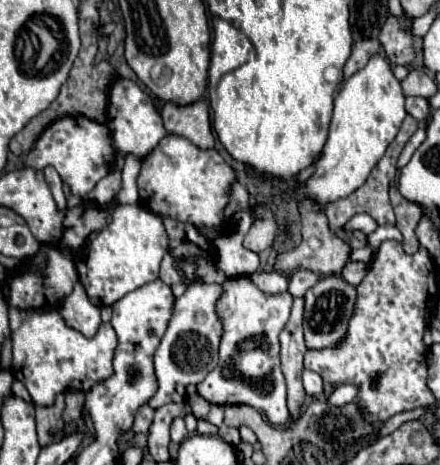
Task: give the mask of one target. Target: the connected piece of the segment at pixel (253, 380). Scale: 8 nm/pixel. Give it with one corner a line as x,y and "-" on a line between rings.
248,277
226,279
224,293
218,301
218,315
222,317
224,335
220,343
220,367
208,373
198,385
198,393
212,405
244,403
262,411
272,425
290,425
286,407
286,381
280,369
280,343
278,335
284,329
292,295
266,295

